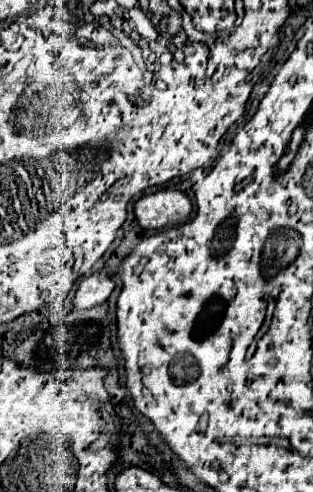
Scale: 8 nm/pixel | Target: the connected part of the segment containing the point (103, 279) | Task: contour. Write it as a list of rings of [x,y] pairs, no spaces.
[[[96,271],[90,277],[82,279],[78,293],[76,293],[76,309],[90,309],[94,305],[104,303],[112,291],[114,291],[116,283],[112,279],[112,275],[108,275],[106,271]]]

